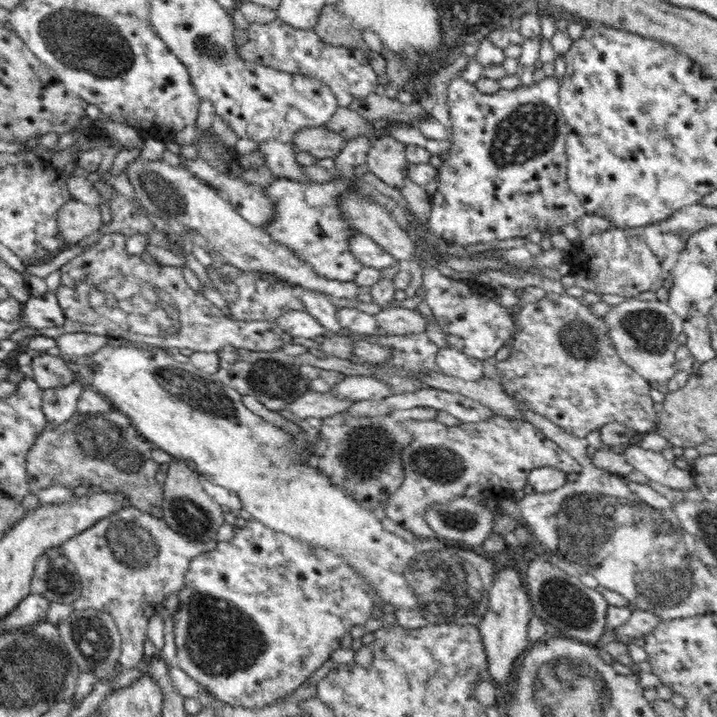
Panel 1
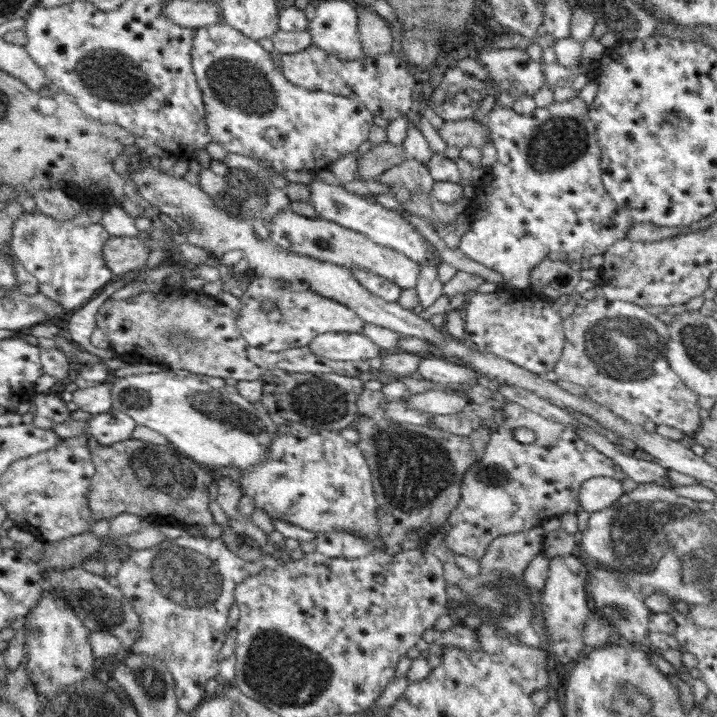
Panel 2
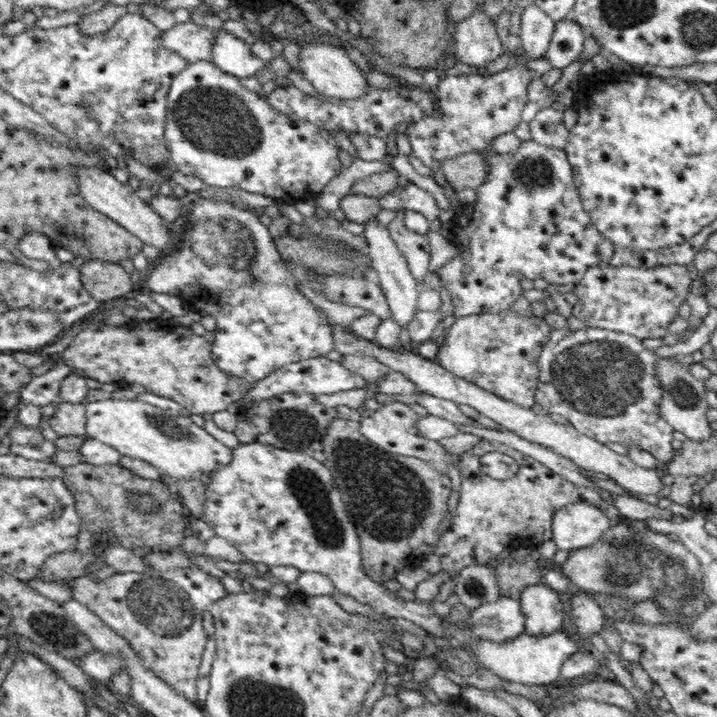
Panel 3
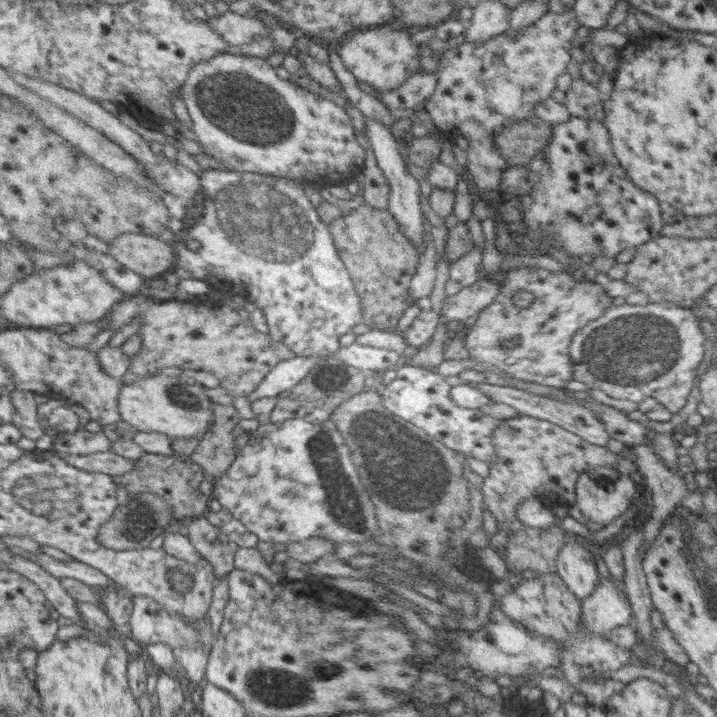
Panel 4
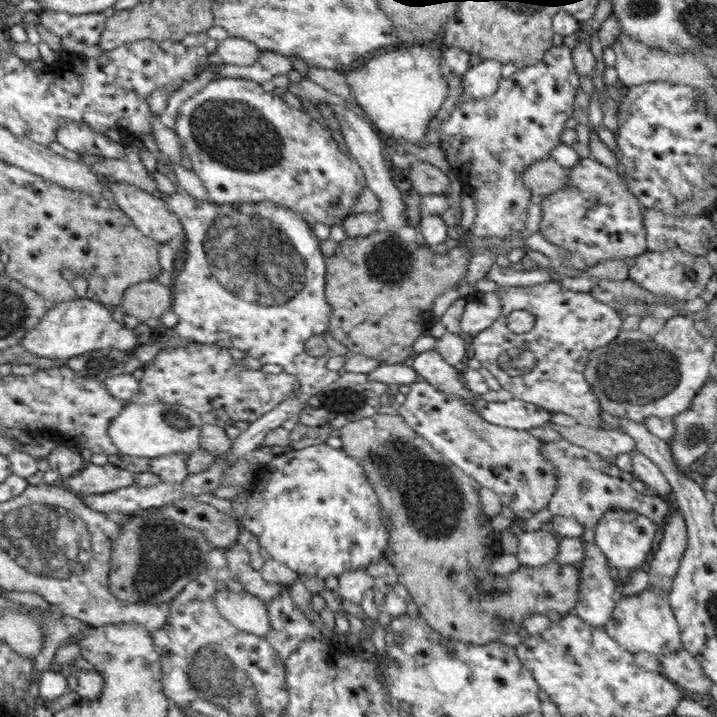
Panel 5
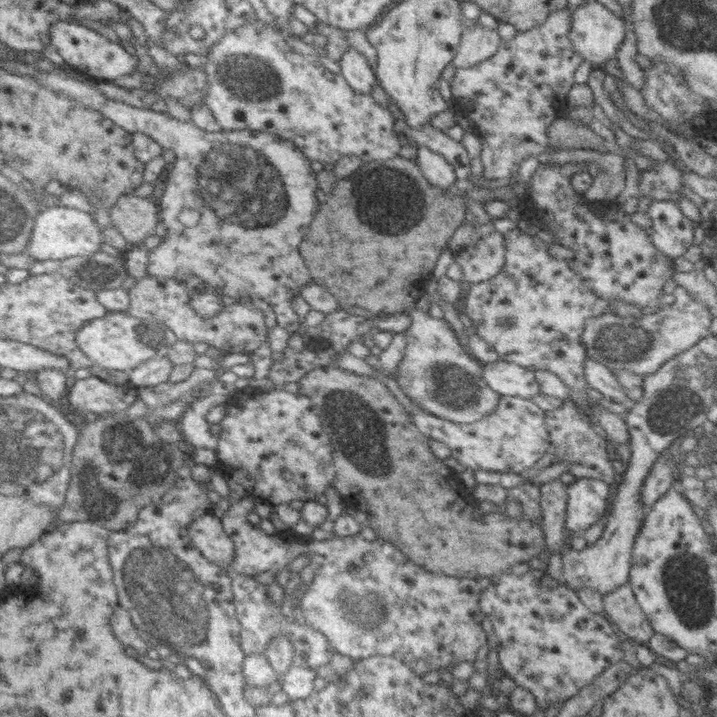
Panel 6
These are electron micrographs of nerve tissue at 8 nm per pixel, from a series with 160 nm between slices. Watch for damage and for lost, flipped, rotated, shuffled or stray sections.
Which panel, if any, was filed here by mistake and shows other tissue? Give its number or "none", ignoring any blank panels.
none

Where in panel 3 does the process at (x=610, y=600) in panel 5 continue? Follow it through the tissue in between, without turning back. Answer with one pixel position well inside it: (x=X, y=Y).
(x=544, y=611)

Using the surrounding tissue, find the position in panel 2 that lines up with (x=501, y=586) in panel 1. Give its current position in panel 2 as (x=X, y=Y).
(x=553, y=599)

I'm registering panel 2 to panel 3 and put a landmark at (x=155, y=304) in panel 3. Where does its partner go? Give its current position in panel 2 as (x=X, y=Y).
(x=184, y=274)

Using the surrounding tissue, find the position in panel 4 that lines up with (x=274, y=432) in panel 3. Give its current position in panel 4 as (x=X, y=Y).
(x=301, y=410)

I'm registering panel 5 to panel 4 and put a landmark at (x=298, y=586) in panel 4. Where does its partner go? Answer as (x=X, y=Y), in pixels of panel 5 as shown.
(x=345, y=628)

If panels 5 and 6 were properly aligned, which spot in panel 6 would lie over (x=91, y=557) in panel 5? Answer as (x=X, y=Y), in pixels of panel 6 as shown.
(x=55, y=464)

